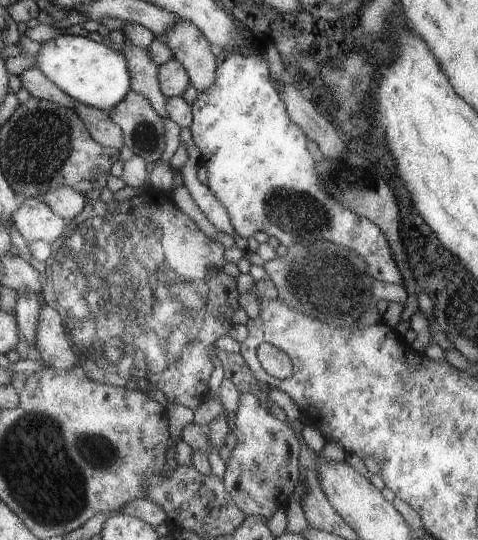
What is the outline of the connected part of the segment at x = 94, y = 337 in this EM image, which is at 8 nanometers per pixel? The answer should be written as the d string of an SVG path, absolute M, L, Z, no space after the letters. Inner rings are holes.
M151 186L144 189L141 194L137 194L128 200L112 200L105 204L99 199L86 199L84 208L67 222L64 230L62 230L62 234L58 236L58 239L54 240L50 248L50 255L45 261L44 280L47 284L44 284L42 292L37 294L38 305L40 307L50 306L61 318L66 340L69 341L70 348L72 348L72 352L76 356L77 365L82 368L86 377L102 385L111 385L126 388L127 390L138 389L144 392L150 389L158 390L164 394L168 403L182 405L191 411L196 410L197 405L203 401L206 395L208 377L213 369L212 363L208 359L208 347L219 336L222 336L230 329L232 326L231 316L239 307L239 302L237 301L239 293L236 291L235 278L226 275L221 270L225 264L223 255L225 248L203 234L196 227L194 221L178 209L170 193L156 191ZM214 266L217 268L217 274L209 277L206 275L206 271Z

